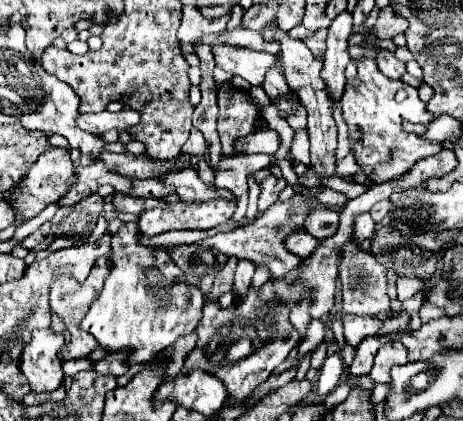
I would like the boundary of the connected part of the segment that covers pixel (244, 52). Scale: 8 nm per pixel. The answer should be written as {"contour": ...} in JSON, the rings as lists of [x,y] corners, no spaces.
{"contour":[[[213,46],[213,54],[215,54],[215,62],[223,70],[241,76],[253,86],[263,86],[267,70],[279,64],[277,56],[247,48],[235,48],[235,46]]]}

